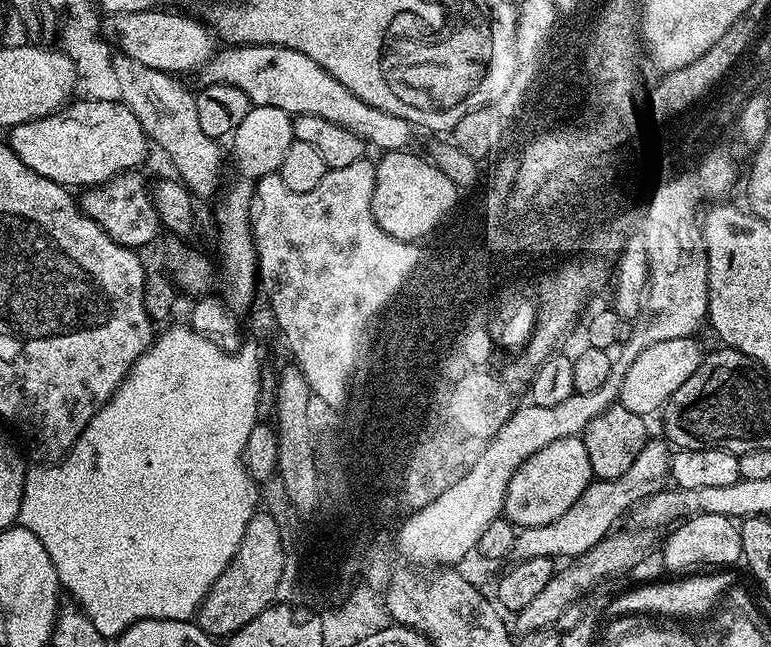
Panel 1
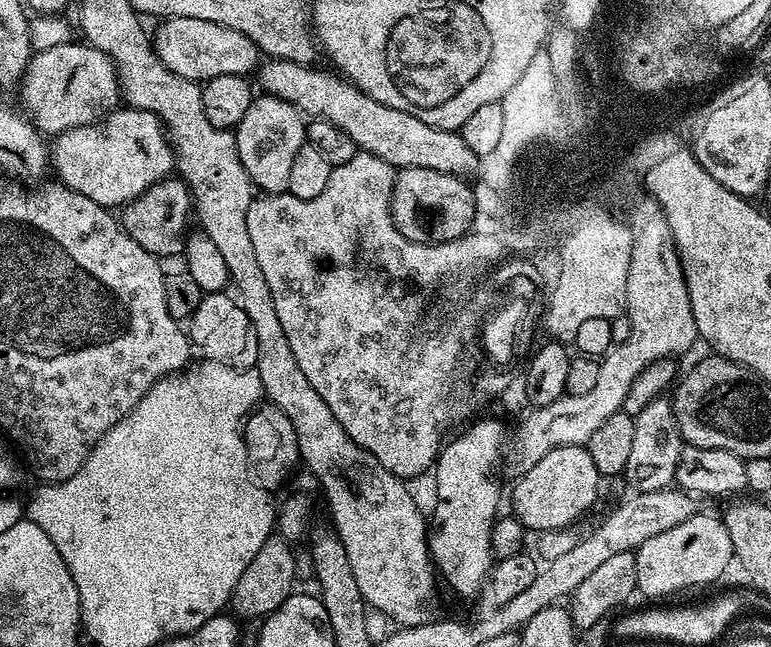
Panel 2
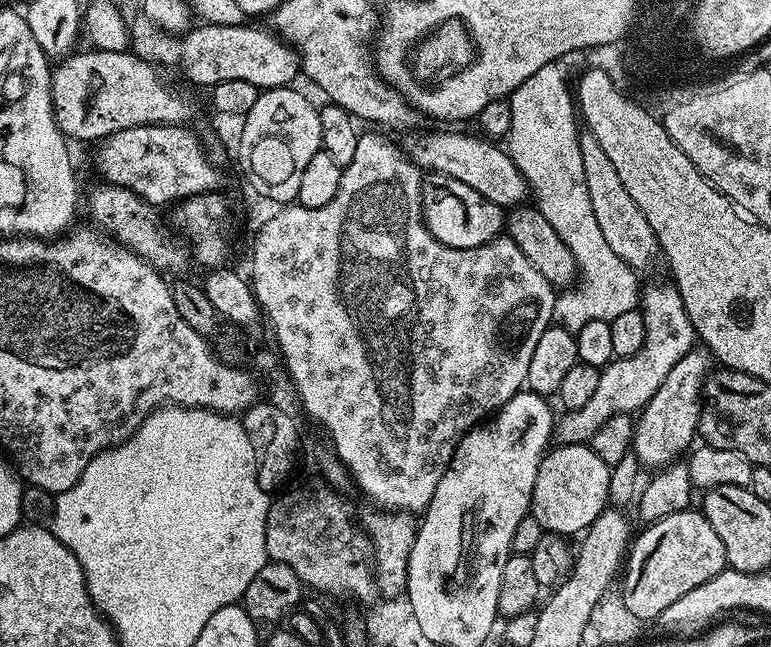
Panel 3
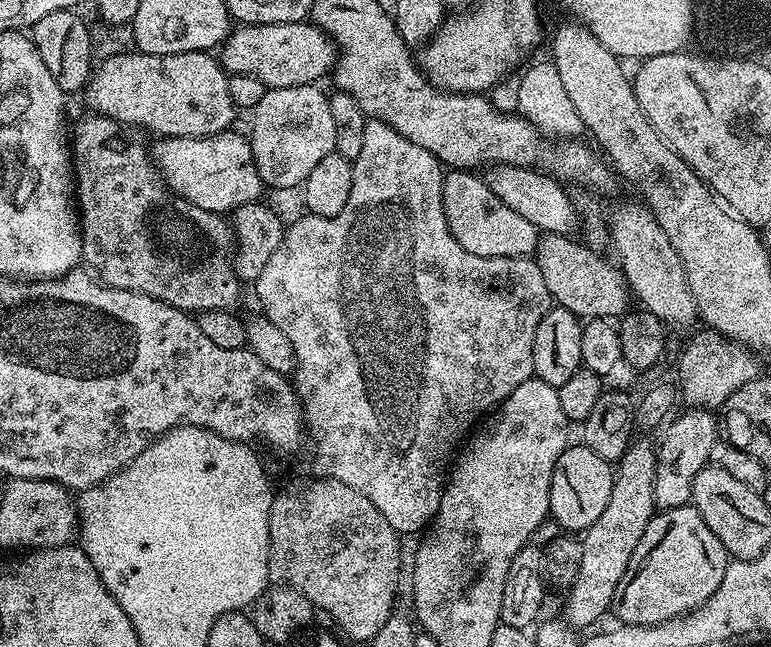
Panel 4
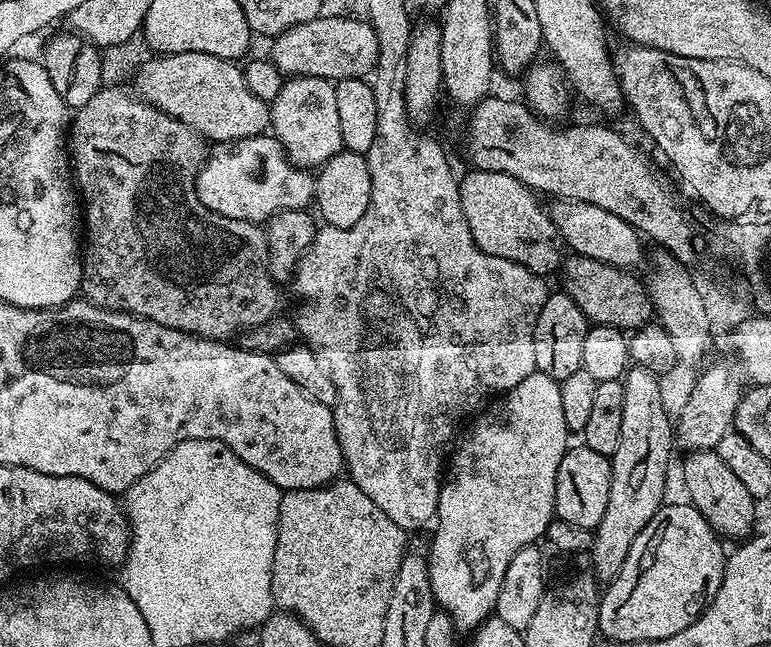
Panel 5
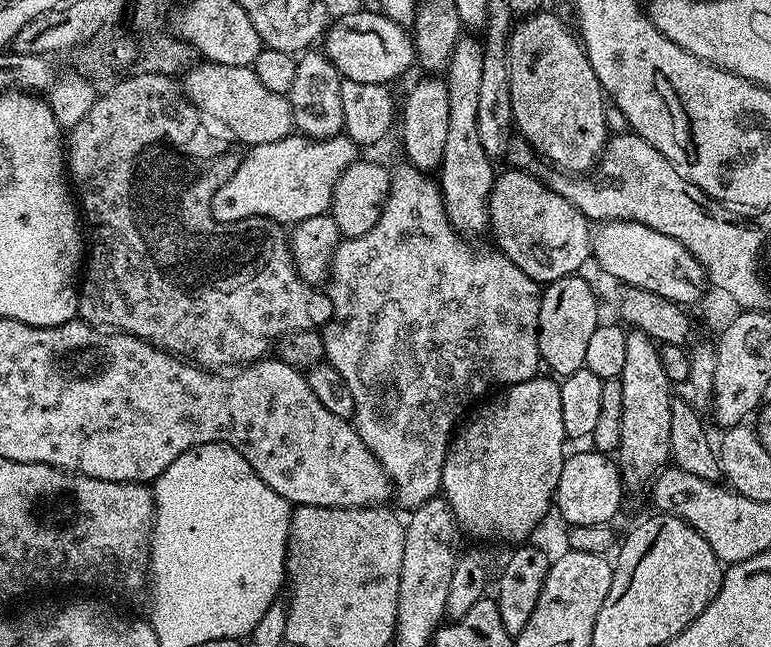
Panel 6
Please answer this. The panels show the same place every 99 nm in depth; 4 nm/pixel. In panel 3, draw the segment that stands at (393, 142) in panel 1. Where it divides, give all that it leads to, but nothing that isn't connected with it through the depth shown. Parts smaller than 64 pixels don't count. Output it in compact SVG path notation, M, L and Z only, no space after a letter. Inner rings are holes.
M416 130L402 140L402 147L408 157L425 173L440 172L458 182L466 182L470 190L478 190L484 200L499 204L505 210L511 210L529 199L530 191L518 166L508 152L499 143L479 135L466 136L460 132L424 132Z

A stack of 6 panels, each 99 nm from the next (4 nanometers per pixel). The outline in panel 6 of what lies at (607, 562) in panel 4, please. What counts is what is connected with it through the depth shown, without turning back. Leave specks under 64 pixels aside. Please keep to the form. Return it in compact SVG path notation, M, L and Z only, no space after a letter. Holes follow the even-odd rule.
M628 332L626 366L618 377L622 382L622 438L618 449L618 467L625 489L647 485L669 463L670 406L674 399L674 384L663 369L661 349L657 341L644 332Z

